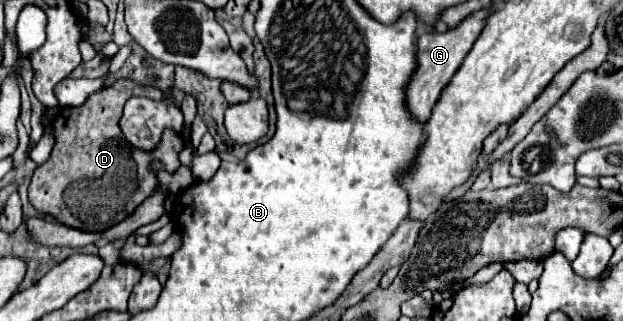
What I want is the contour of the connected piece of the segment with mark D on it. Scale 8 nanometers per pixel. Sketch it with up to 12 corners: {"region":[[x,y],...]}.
{"region":[[118,79],[58,107],[28,199],[74,229],[104,231],[180,167],[180,133],[136,149],[118,125],[152,85]]}

